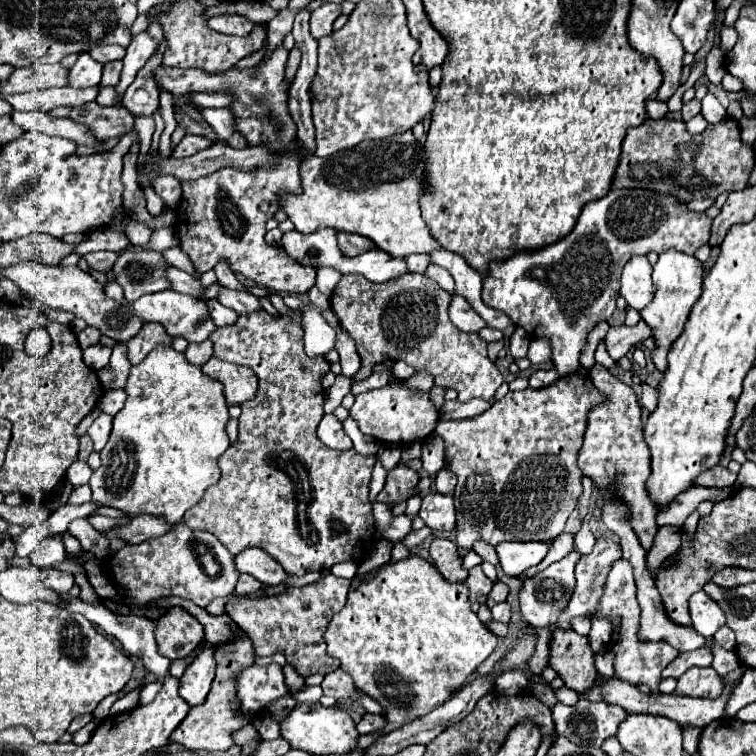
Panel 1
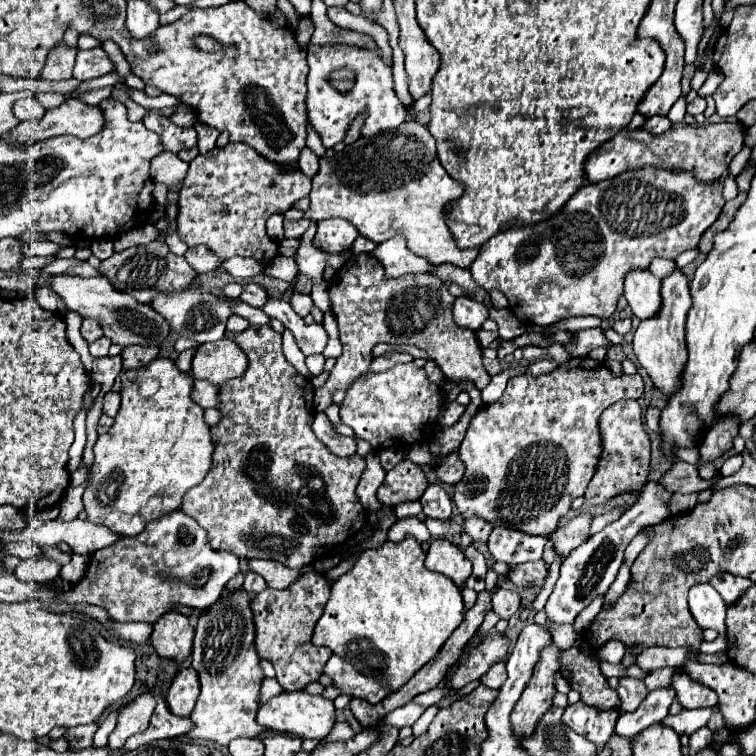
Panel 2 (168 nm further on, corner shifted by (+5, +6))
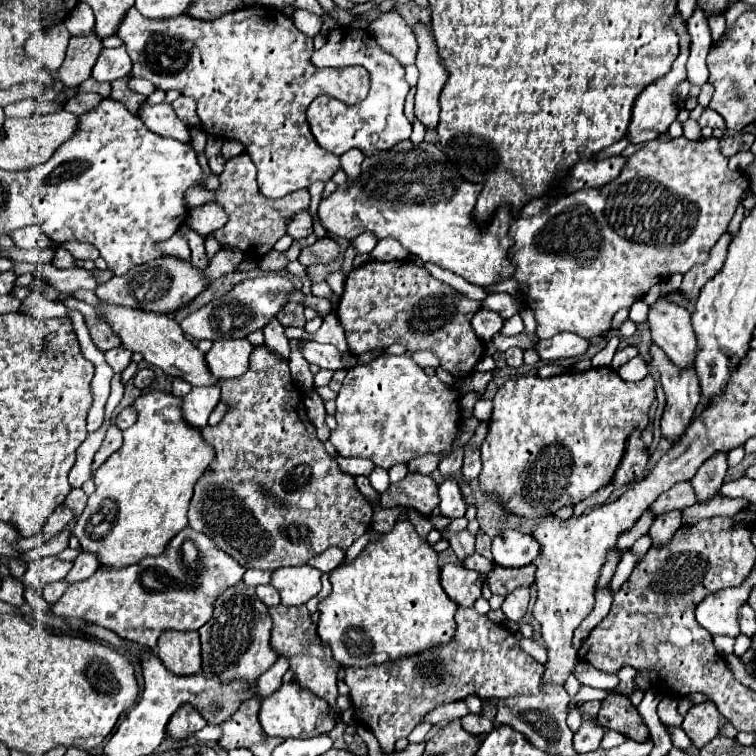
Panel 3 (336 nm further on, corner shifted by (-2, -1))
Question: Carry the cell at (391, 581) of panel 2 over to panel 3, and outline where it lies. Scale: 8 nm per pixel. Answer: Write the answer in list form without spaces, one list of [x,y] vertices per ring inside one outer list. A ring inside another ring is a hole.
[[[398,521],[390,533],[370,541],[364,551],[350,563],[342,563],[330,571],[332,593],[318,603],[320,621],[318,635],[332,647],[334,659],[346,667],[364,667],[372,663],[386,663],[404,655],[424,651],[424,647],[444,645],[456,631],[454,613],[458,605],[448,599],[440,585],[438,553],[416,535],[410,521]]]

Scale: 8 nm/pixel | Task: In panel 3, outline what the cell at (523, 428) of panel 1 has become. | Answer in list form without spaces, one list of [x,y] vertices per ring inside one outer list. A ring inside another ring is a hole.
[[[596,367],[584,373],[566,371],[546,379],[538,375],[508,379],[494,395],[494,413],[488,423],[490,431],[482,445],[480,487],[526,521],[548,517],[568,503],[584,501],[612,481],[624,455],[626,439],[634,429],[642,431],[648,425],[648,409],[654,399],[652,375],[646,375],[638,383],[628,383],[612,367]]]

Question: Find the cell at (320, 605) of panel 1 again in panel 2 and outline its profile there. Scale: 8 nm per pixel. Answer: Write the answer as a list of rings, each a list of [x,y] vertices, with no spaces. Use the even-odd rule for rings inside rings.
[[[305,572],[297,582],[285,590],[265,588],[251,600],[253,622],[255,622],[255,648],[265,660],[271,660],[277,670],[277,680],[285,690],[301,690],[309,682],[315,682],[329,656],[329,648],[311,644],[313,628],[321,618],[321,612],[331,596],[331,580],[319,572]]]

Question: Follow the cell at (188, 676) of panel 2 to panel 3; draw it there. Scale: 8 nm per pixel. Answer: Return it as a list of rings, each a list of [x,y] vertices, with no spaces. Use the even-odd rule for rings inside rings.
[[[180,707],[172,719],[166,725],[166,733],[170,739],[174,741],[182,741],[188,739],[190,735],[194,735],[196,731],[200,731],[206,725],[206,721],[202,719],[202,715],[192,709],[192,707]]]

